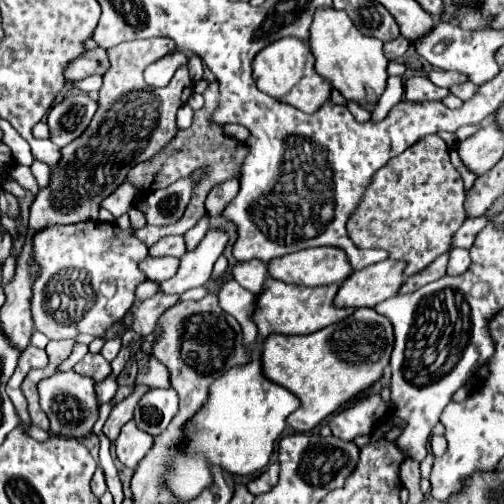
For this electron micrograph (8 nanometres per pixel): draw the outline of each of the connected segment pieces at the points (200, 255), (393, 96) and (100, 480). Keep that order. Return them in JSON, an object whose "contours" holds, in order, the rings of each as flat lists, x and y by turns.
{"contours":[[[211,228,195,250,181,256,179,270,173,278,161,282,161,290,167,294,183,294,189,288,205,286,211,278,215,260,223,254,229,244,229,234,223,228]],[[391,76,387,80,387,88,381,94,381,100,377,100,377,108,373,110,373,122,379,122,385,118,385,114,403,98,403,82,397,76]],[[99,466,93,480,91,480,91,490,95,496,103,496,107,492,107,484,105,484,105,476,103,476,103,468]]]}

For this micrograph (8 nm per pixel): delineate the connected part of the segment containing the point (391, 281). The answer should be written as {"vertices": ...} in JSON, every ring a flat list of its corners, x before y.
{"vertices":[[383,260,383,262,377,262,369,268,361,268,357,272,353,272,341,286,339,286,339,292,335,296,335,308,373,308,377,306,379,302,395,296,403,284,403,268,405,268,405,262,401,260]]}

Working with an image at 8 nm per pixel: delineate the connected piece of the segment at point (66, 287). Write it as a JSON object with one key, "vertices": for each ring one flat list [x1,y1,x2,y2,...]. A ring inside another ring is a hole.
{"vertices":[[79,222,67,226,53,226,45,228,33,238,35,246,35,260,41,266,41,276,33,284,33,322,39,332,43,332,49,340,63,340,75,338,77,334,91,334,103,336,105,330,123,320,127,310,135,300,135,288,147,280,147,276,137,268,139,260,149,254,149,248,135,236,135,228,119,228,117,224,107,222]]}

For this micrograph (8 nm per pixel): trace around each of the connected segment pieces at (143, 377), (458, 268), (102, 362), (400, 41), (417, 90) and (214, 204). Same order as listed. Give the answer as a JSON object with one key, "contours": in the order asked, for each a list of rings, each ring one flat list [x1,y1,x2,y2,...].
{"contours":[[[153,356,139,360,139,384,145,384,149,388,169,388,169,372,167,368,153,360]],[[453,248,451,250,451,258,447,264,447,274,449,276,457,276,463,274,470,266,471,258,469,250,461,250,461,248]],[[87,352,87,354,83,356,83,360,79,360,79,362,73,366,73,370,75,370,77,374,89,376,89,378,93,378,93,380,103,380,103,378,111,372,109,362,107,362,101,354,91,354,91,352]],[[399,36,397,40,391,40,391,42,387,42,387,44,383,46,383,52,385,52,385,56,387,56,389,60,395,60,395,58,403,56,403,54,407,52,407,48,409,48,409,42,407,42,407,38]],[[419,74,419,76,411,76,407,80,407,88,405,88,405,98,411,102,423,102,423,100,441,100,449,94,447,88,439,88,435,86,427,76]],[[233,176,217,186,213,186,213,190,207,196,205,208,209,212,209,216,217,216,225,210,225,206,235,198,235,194,239,192,239,176]]]}

